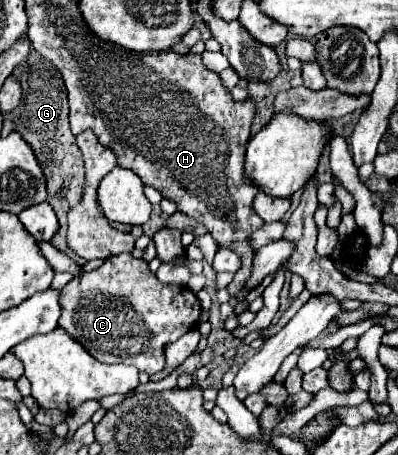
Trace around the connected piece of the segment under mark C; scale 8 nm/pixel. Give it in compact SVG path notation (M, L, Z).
M120 253L108 257L102 267L84 273L82 277L74 277L62 293L62 315L58 325L62 325L76 341L80 341L92 357L102 363L126 363L134 365L138 371L146 371L148 375L162 371L164 367L164 351L166 345L180 339L186 331L198 325L200 321L200 301L188 287L164 285L156 279L156 275L148 269L148 263L142 259L134 259L130 253Z

